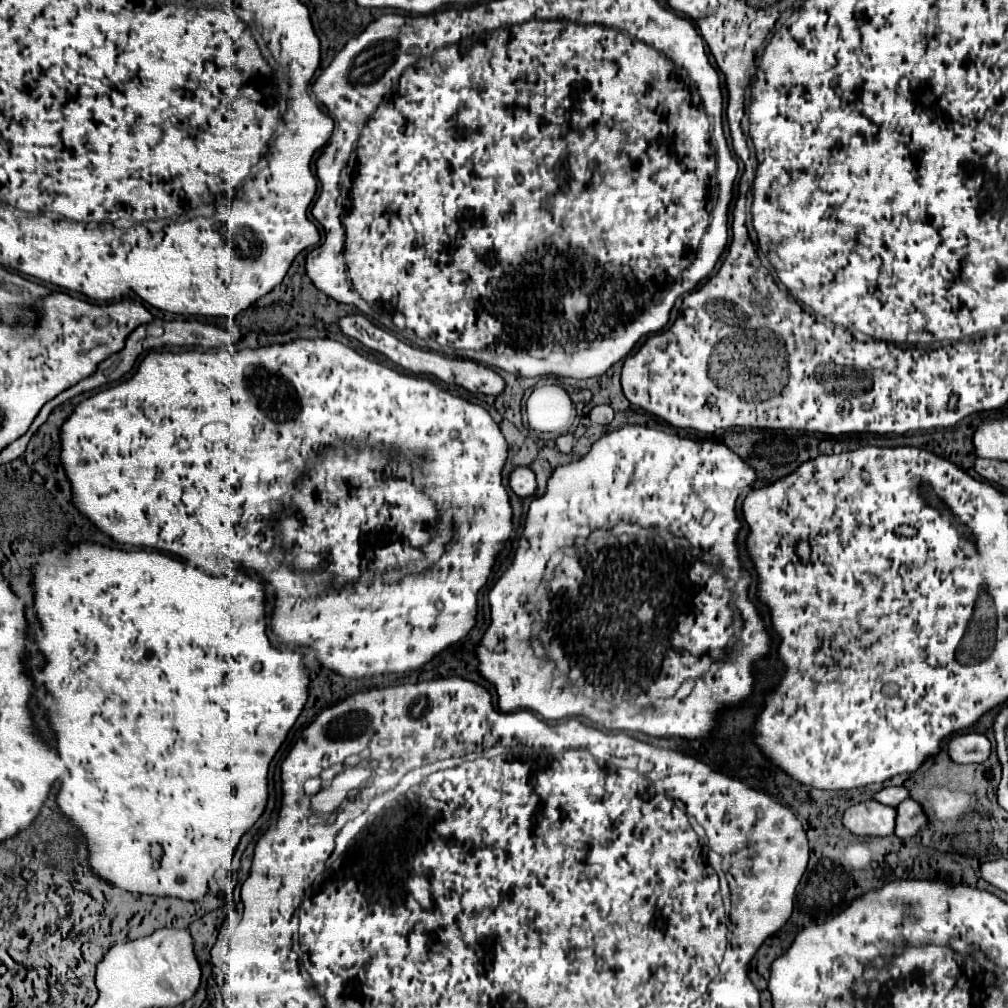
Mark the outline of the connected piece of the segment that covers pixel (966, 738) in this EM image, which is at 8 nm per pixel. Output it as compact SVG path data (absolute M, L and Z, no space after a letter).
M982 734L954 736L948 744L948 754L956 764L980 764L990 758L992 744Z

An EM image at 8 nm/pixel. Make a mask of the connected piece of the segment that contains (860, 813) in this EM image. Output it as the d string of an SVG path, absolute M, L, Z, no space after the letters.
M866 800L850 806L844 812L844 826L858 836L890 836L894 834L896 808L882 806L876 800Z

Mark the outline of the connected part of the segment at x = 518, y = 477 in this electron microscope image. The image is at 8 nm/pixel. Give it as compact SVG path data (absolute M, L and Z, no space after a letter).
M522 466L510 474L510 486L518 496L532 496L536 492L536 474Z

